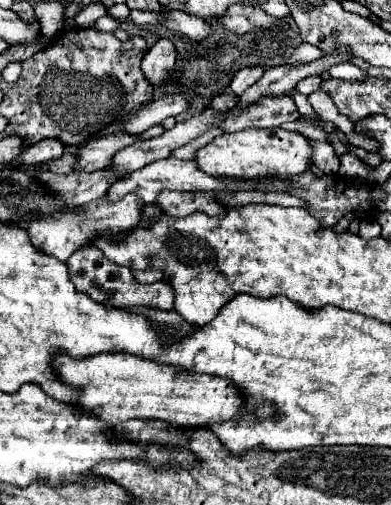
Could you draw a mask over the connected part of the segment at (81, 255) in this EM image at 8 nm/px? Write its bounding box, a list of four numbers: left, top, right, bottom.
[66,245,174,311]

